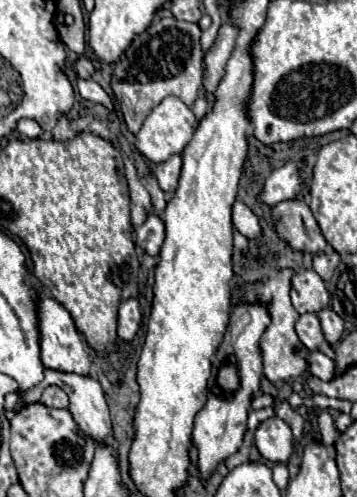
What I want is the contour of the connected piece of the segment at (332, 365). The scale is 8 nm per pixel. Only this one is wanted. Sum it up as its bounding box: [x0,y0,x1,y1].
[308,351,338,381]

